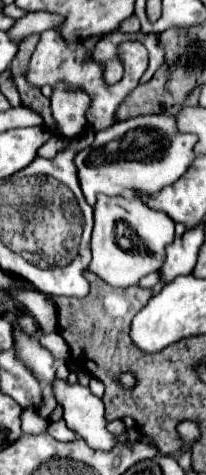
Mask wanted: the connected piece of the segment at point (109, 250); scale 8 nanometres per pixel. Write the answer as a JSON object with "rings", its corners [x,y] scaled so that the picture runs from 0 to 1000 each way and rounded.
{"rings":[[[476,413],[456,434],[447,488],[447,552],[437,573],[544,606],[660,602],[680,585],[786,564],[806,547],[806,514],[845,505],[845,463],[699,429],[680,417]]]}

